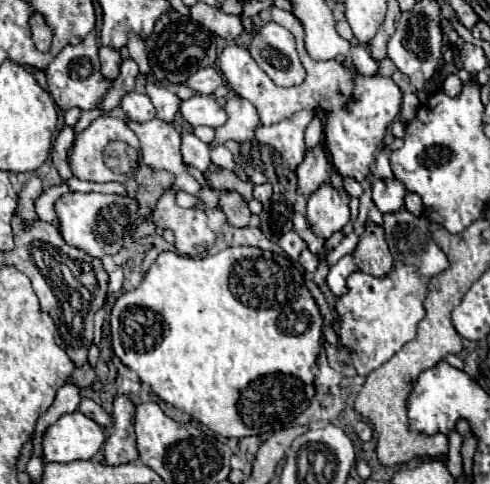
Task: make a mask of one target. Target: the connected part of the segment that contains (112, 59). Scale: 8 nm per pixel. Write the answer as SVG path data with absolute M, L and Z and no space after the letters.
M100 46L100 62L102 62L102 76L106 80L114 80L118 74L120 74L120 64L122 64L122 58L116 50L112 48L106 48L106 46Z

